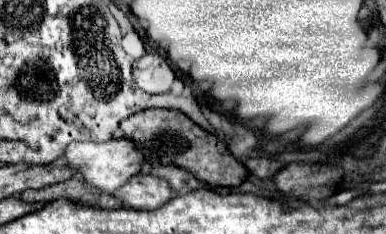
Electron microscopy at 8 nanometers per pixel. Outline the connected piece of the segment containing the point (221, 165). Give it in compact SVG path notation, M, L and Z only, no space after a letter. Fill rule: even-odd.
M146 109L142 113L132 115L130 119L124 119L120 123L120 129L122 137L132 141L134 147L142 151L150 167L176 165L180 169L190 171L198 181L206 183L208 187L238 187L248 177L248 171L232 157L224 139L206 133L180 111Z

